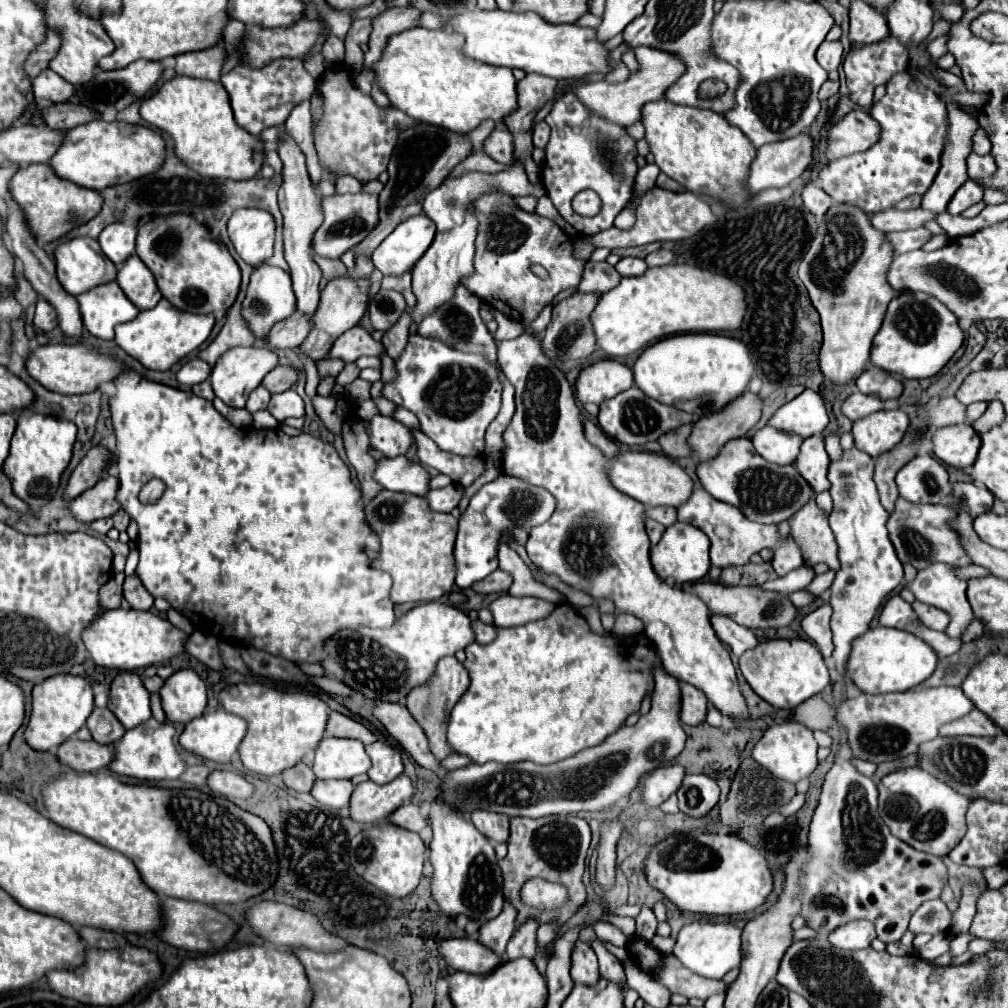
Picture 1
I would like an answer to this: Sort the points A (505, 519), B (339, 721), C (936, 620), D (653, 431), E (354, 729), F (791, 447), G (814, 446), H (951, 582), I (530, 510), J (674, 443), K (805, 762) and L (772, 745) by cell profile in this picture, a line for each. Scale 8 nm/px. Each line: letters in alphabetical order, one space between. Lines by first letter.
A I
B E
C
D
F
G
H
J
K L

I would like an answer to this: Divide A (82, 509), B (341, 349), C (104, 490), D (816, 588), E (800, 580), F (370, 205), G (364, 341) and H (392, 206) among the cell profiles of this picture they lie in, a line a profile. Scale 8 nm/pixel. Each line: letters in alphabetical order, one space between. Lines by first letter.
A C
B G
D
E
F
H

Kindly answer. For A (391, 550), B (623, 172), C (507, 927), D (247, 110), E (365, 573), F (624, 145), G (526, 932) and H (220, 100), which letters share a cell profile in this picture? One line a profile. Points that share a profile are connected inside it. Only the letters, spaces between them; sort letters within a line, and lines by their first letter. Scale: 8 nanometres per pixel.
A
B F
C
D
E
G
H

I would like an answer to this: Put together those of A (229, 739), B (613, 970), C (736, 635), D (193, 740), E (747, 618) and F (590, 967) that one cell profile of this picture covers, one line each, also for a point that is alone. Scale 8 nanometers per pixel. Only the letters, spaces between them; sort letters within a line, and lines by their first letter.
A D
B
C
E
F

